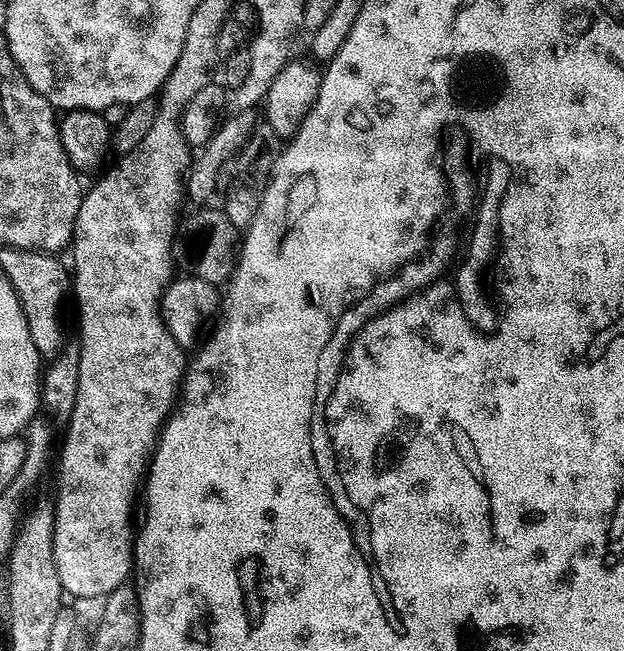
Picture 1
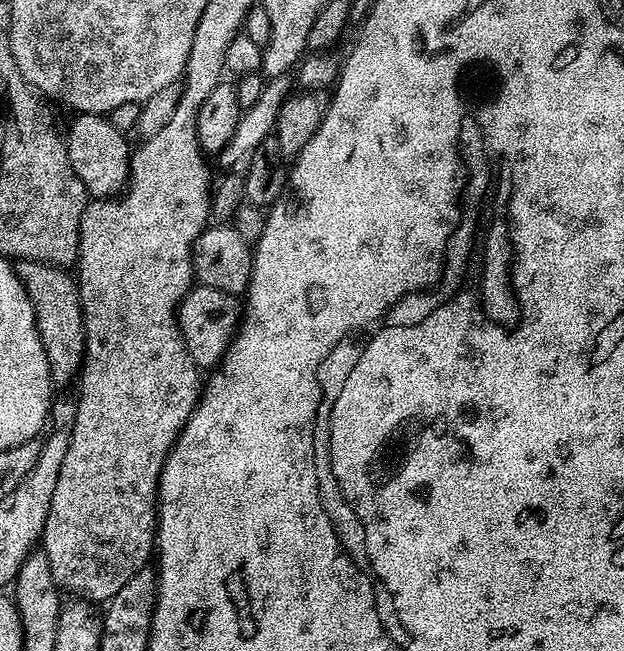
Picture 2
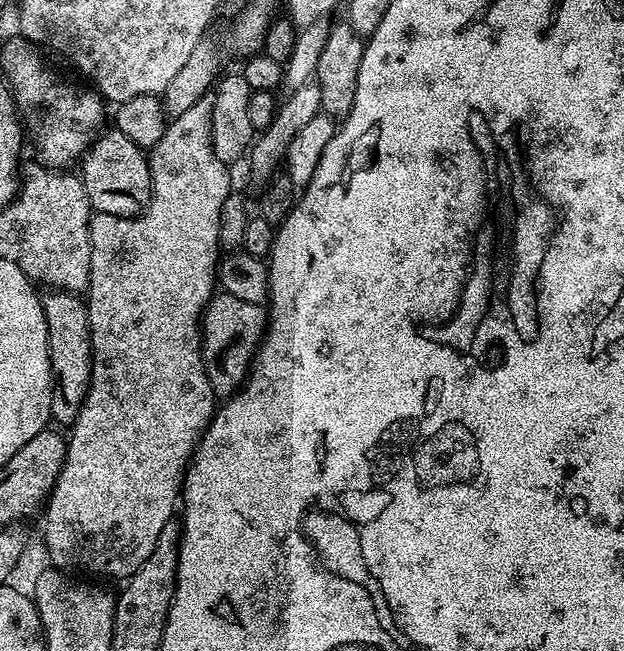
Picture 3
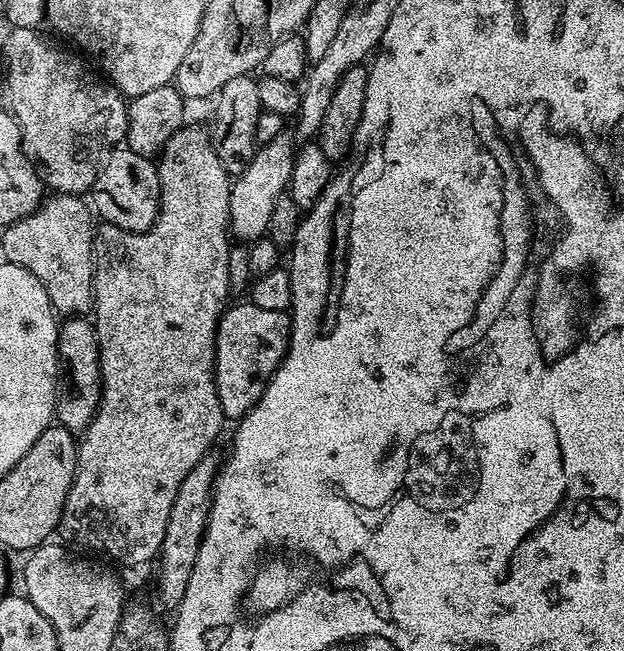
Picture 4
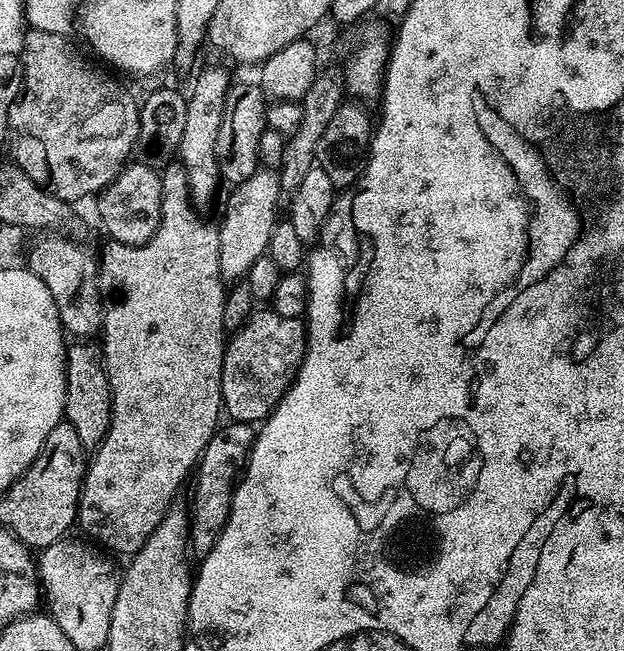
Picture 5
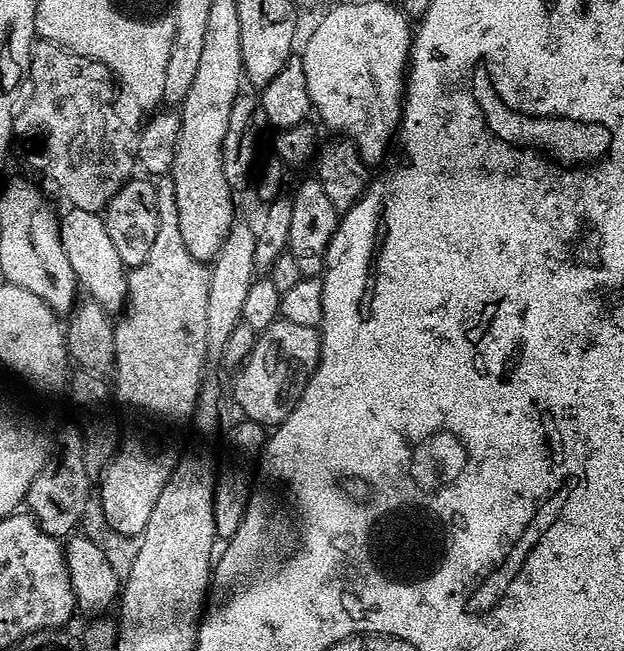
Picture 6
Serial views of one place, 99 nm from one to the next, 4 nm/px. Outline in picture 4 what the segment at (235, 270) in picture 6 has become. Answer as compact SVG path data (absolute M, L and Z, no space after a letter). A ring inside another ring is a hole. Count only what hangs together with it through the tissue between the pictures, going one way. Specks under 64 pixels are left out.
M285 130L273 141L259 145L246 170L242 170L242 174L231 181L228 226L231 235L240 239L237 241L251 242L261 239L267 233L274 202L278 202L278 198L288 192L294 155L292 140L294 141L293 133Z

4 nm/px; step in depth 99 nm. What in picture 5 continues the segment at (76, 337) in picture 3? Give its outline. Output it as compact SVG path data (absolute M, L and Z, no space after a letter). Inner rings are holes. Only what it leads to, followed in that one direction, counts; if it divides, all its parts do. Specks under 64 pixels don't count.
M80 338L69 343L66 348L66 402L64 420L74 426L82 446L94 450L103 442L108 433L112 417L112 387L108 381L108 372L104 368L102 348L99 343L88 338Z

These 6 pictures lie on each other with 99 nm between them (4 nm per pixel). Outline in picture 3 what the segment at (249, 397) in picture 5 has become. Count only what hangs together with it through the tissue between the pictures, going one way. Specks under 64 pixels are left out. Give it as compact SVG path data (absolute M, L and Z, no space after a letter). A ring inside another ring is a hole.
M226 291L209 300L200 321L200 353L206 378L210 378L217 397L227 398L243 385L265 331L266 312L261 305L242 302L242 298L234 298Z

